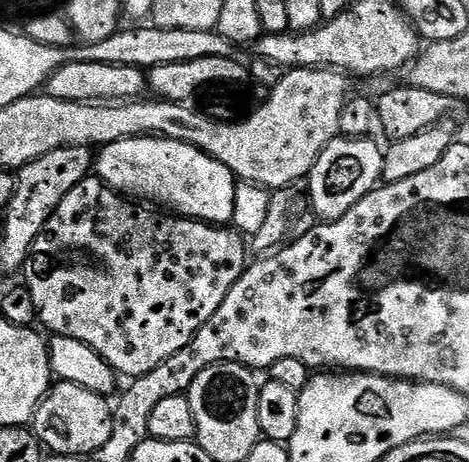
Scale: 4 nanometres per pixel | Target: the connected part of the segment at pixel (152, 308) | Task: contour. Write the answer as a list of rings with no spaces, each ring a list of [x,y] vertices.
[[[89,176],[81,180],[81,184],[77,184],[77,188],[73,188],[73,192],[65,196],[65,200],[61,200],[61,204],[57,204],[53,216],[49,216],[45,228],[37,236],[21,274],[22,277],[27,277],[25,285],[27,291],[33,296],[38,321],[44,322],[52,330],[50,332],[52,335],[69,336],[73,340],[81,340],[81,344],[89,344],[89,348],[96,350],[115,369],[116,375],[123,377],[124,374],[127,380],[134,380],[153,372],[153,368],[169,360],[169,356],[181,352],[181,348],[185,348],[185,344],[193,340],[193,336],[207,323],[209,316],[213,316],[213,312],[221,308],[221,300],[229,296],[229,288],[237,284],[237,280],[247,269],[249,265],[247,254],[249,255],[248,243],[244,235],[234,228],[228,228],[223,224],[199,222],[196,218],[185,218],[171,212],[160,212],[158,209],[148,208],[120,194],[111,186],[106,186],[97,176]]]

